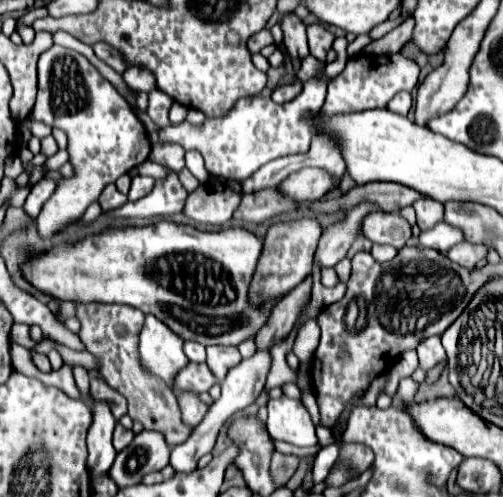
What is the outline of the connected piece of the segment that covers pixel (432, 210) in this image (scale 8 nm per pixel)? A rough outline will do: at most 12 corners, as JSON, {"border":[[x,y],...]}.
{"border":[[431,198],[415,200],[417,226],[433,228],[443,220],[443,204]]}

